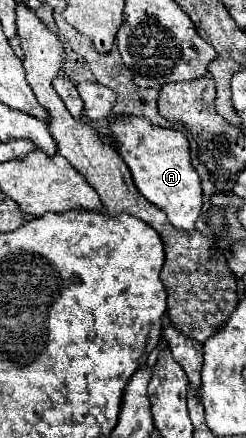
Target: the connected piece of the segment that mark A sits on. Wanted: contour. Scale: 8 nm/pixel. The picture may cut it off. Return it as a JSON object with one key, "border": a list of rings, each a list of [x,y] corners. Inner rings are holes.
{"border":[[[123,117],[111,125],[111,131],[117,139],[119,155],[131,169],[139,193],[149,203],[163,209],[175,229],[193,231],[203,207],[203,189],[201,179],[191,165],[191,153],[185,135],[173,129],[157,127],[143,117]]]}

